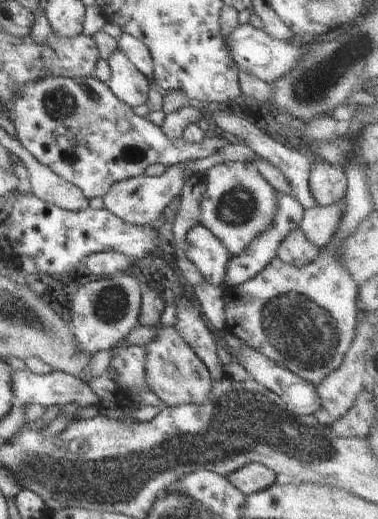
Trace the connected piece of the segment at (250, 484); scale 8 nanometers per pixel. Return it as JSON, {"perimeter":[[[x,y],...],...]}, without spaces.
{"perimeter":[[[250,463],[230,473],[225,479],[228,479],[230,485],[234,485],[234,488],[245,496],[268,489],[270,485],[277,483],[276,475],[260,463]]]}

